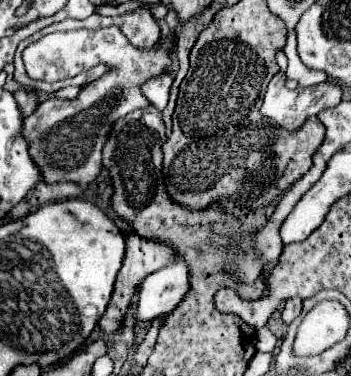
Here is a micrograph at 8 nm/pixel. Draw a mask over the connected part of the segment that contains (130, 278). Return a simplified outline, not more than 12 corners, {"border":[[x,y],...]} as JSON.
{"border":[[125,235],[123,267],[99,319],[117,333],[143,279],[177,257],[167,243]]}

